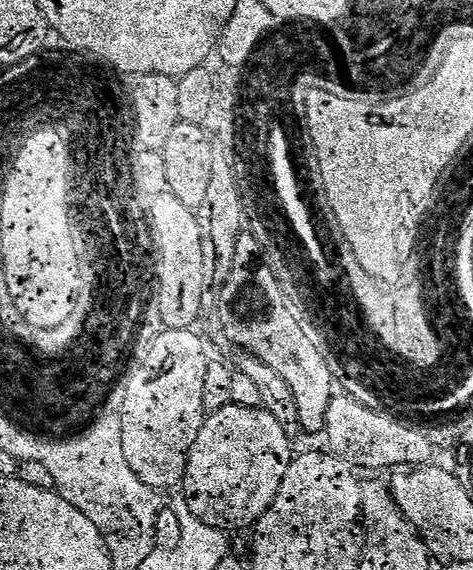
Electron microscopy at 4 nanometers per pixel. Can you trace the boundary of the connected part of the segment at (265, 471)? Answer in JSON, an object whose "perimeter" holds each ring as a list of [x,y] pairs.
{"perimeter":[[[231,402],[225,404],[225,408],[218,409],[213,416],[211,413],[205,419],[198,434],[198,442],[190,452],[182,495],[194,518],[206,522],[206,526],[214,526],[221,530],[251,529],[270,510],[290,470],[294,459],[292,440],[288,437],[283,422],[274,413],[268,412],[267,407],[243,408]]]}

